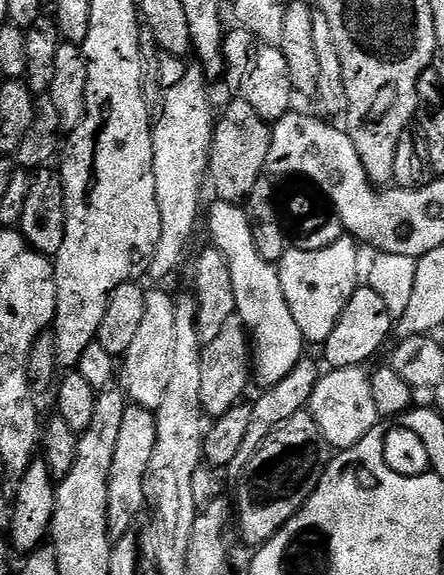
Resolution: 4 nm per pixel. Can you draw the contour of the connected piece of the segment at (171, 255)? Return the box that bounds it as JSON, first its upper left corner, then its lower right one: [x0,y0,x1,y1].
[146,65,214,279]

